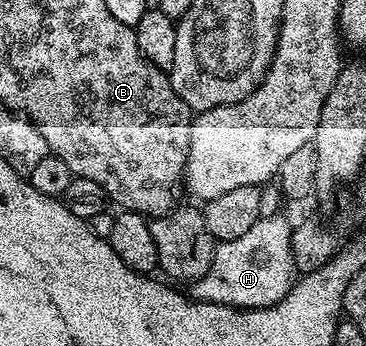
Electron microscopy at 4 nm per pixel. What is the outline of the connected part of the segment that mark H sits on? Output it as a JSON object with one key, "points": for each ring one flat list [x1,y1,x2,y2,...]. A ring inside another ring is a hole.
{"points":[[260,216,259,221,253,223,249,231,245,231,245,235,216,244,209,271,190,286,190,296,194,300,211,301,214,305,234,305,236,309,266,309,274,307,291,290,297,277,297,273,294,273,294,269,297,269,297,258,291,251,293,225,283,217,267,216]]}

